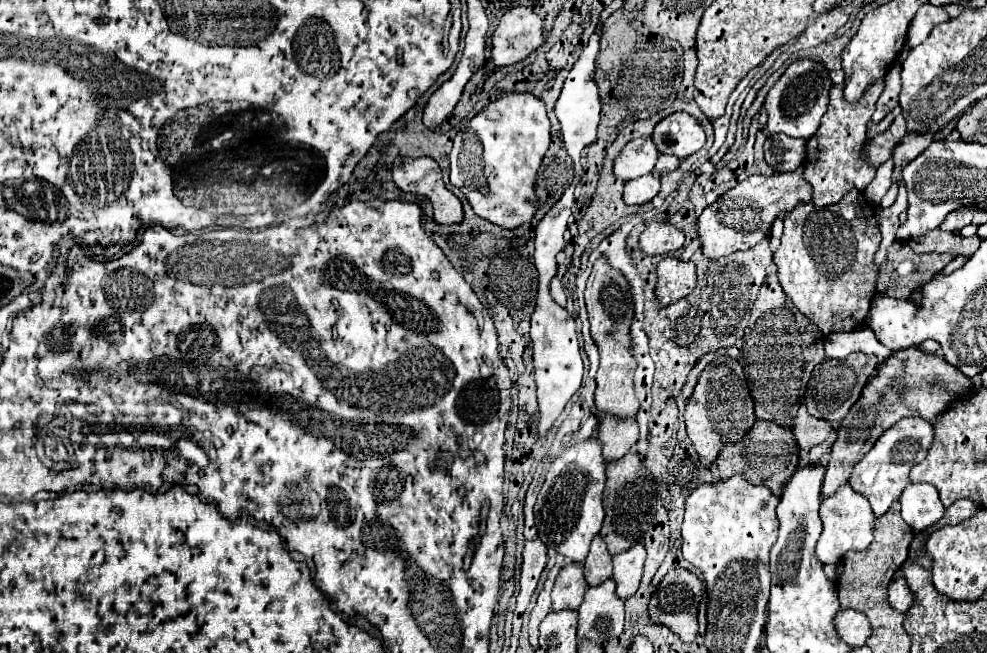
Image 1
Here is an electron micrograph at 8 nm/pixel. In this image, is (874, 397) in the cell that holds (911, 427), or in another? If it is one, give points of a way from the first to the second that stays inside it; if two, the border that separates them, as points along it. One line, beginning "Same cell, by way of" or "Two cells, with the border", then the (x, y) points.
Two cells, with the border (849, 479), (855, 466), (873, 448), (879, 436), (885, 430), (894, 426), (900, 419), (921, 417), (932, 423)

